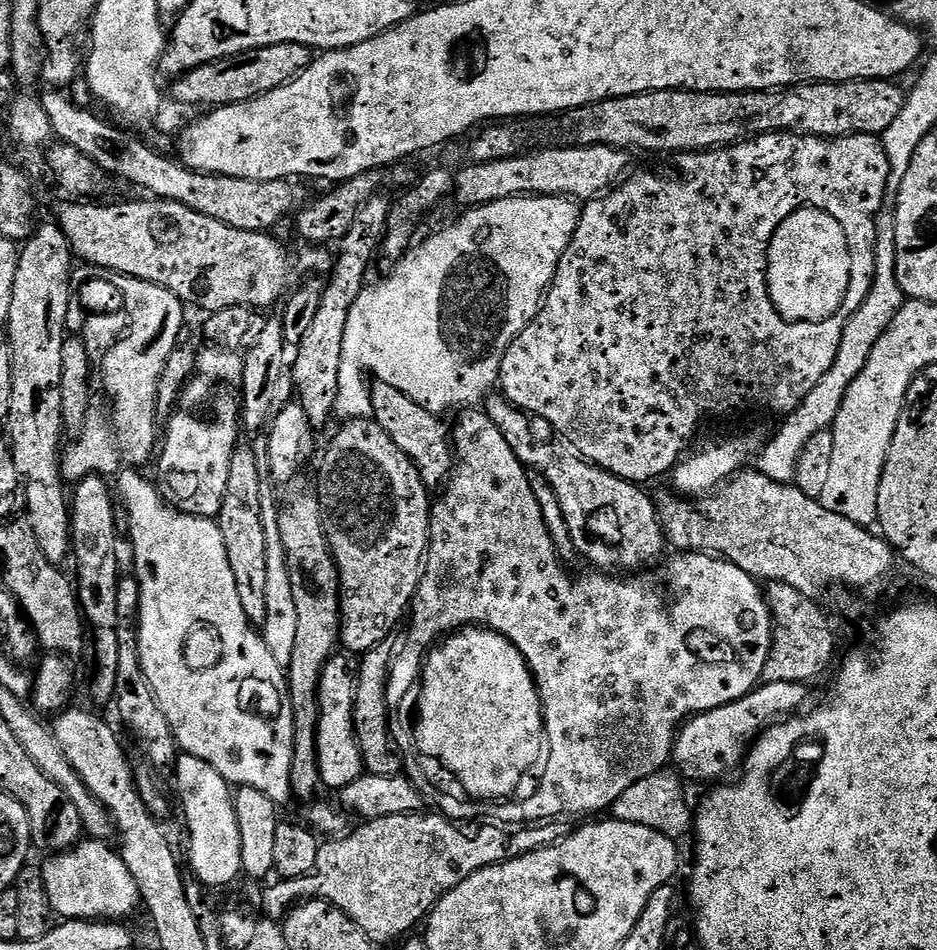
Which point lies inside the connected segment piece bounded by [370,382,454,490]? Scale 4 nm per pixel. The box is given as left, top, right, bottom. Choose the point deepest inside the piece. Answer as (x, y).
(419, 433)

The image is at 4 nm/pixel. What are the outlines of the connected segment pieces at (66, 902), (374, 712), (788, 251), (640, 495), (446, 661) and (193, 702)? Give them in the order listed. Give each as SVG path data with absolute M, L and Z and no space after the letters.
M95 838L85 839L83 842L76 845L75 848L69 848L67 852L57 852L47 857L48 861L43 861L42 867L44 869L44 881L46 882L46 892L50 898L50 904L52 911L57 917L63 918L64 920L87 920L89 922L120 922L128 916L137 907L141 907L142 901L140 899L140 887L134 882L134 878L130 874L130 870L126 866L126 862L121 858L119 851L112 846L111 843L103 840L97 840Z
M388 642L374 646L370 651L363 653L361 660L364 661L361 662L360 668L358 664L356 701L354 702L354 726L365 769L374 774L387 776L398 776L402 772L402 756L396 745L392 743L393 718L387 706L388 675L392 666L393 653L393 645Z
M820 208L795 211L768 244L767 286L778 314L788 323L824 321L841 308L850 284L849 243L830 214Z
M503 394L489 395L482 408L525 468L544 476L554 488L573 546L581 557L584 555L597 569L612 574L632 574L663 554L666 537L660 526L660 514L655 499L647 496L641 485L631 484L629 480L591 464L567 443L551 444L548 440L536 440L529 413L514 407Z
M464 626L459 630L445 635L425 655L424 670L420 673L420 683L418 685L418 697L420 701L416 704L416 716L414 715L414 731L416 734L416 748L421 757L428 756L437 765L445 764L449 768L451 775L454 777L457 785L471 799L481 802L503 802L517 795L516 791L520 788L520 783L524 780L524 775L532 767L541 763L542 757L546 752L546 731L544 727L544 704L540 701L540 691L536 688L536 679L532 676L531 669L528 668L528 662L520 652L514 642L507 640L500 632L493 632L487 626Z
M124 470L119 473L118 481L120 480L120 488L118 484L118 494L122 499L128 510L128 532L126 528L126 536L132 539L132 552L136 555L136 569L134 569L134 575L136 581L140 583L140 661L142 662L142 670L146 674L146 678L150 682L152 687L152 693L154 698L158 702L158 706L162 710L162 714L166 718L166 722L170 722L170 730L174 734L179 751L181 753L189 752L193 761L201 764L209 764L214 766L214 770L218 770L218 774L222 774L222 778L227 780L229 785L239 786L242 788L253 788L254 790L262 790L262 794L269 796L276 805L284 806L287 800L293 799L292 783L290 782L290 770L292 766L292 759L294 758L294 718L292 717L292 707L290 706L290 694L288 693L288 677L285 669L278 666L278 662L274 662L274 654L270 654L270 650L266 646L263 635L258 631L257 625L253 624L248 619L246 610L242 608L242 601L238 598L238 582L234 582L234 570L230 570L230 558L226 558L226 542L222 542L222 530L219 523L215 519L205 518L203 516L189 516L186 512L180 512L176 508L173 508L167 500L160 494L159 487L155 483L152 484L144 476L139 476L138 473L132 472L136 470Z

